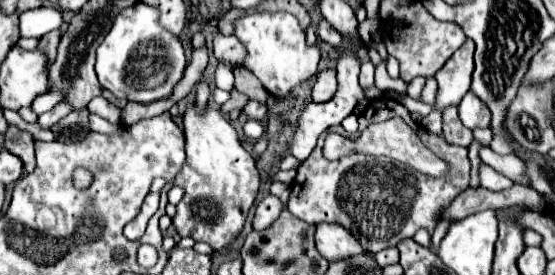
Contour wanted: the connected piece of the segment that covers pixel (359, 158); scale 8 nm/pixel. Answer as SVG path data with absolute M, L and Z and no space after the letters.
M341 125L333 126L318 139L312 155L298 167L298 173L292 183L292 195L288 201L288 211L306 223L338 223L352 231L352 235L362 243L368 253L378 253L388 247L396 247L402 239L412 237L418 229L434 231L438 215L462 193L468 189L470 163L466 147L448 143L440 135L430 135L424 127L415 126L417 134L428 139L434 153L446 153L446 163L450 171L444 177L430 177L418 173L398 161L386 157L366 157L366 155L348 155L340 161L330 163L324 159L322 149L328 133L336 132L344 137Z

